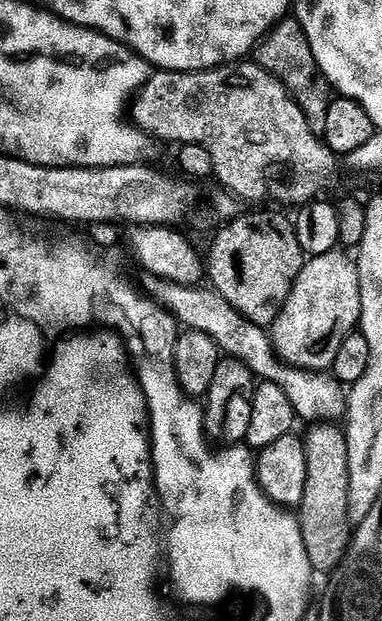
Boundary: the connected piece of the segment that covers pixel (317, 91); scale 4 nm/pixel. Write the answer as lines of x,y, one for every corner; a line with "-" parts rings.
281,22
256,45
254,63
266,70
288,91
292,101
302,110
306,122
313,132
323,133
326,126
326,110
330,103
330,85
320,72
318,62
310,50
310,42
300,28
299,23

